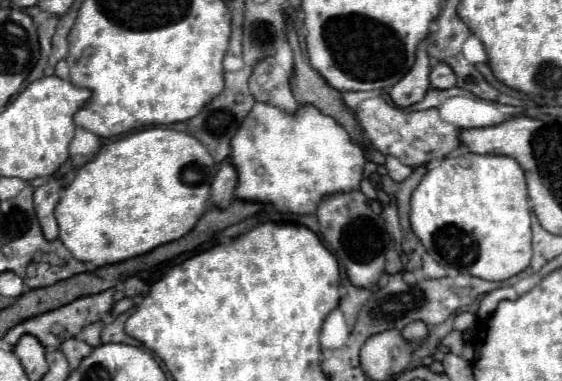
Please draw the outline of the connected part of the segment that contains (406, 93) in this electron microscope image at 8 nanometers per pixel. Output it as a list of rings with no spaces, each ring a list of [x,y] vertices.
[[[418,50],[416,64],[412,66],[412,70],[390,90],[394,104],[400,108],[406,108],[420,102],[430,88],[428,74],[430,74],[430,58],[426,50]]]

